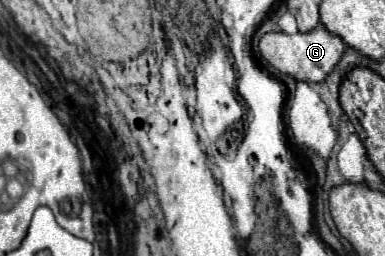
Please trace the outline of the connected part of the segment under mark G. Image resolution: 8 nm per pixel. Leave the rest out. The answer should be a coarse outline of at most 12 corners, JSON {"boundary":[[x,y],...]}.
{"boundary":[[323,24],[269,32],[259,52],[273,68],[323,82],[345,44]]}

